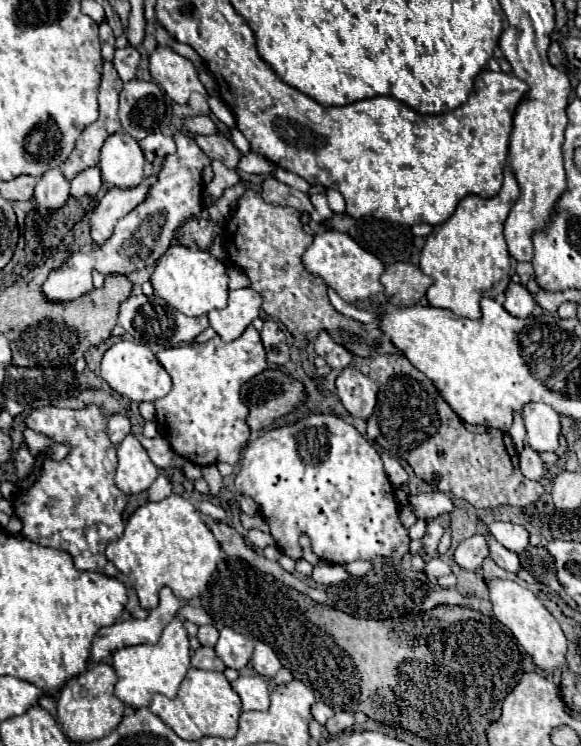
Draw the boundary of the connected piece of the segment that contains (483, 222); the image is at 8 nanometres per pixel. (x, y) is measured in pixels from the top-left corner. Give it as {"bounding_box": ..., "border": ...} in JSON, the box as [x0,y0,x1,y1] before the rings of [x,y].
{"bounding_box":[420,166,518,318],"border":[[[506,166],[504,184],[496,196],[482,198],[470,194],[460,200],[456,212],[444,224],[432,228],[420,256],[420,270],[436,280],[426,292],[430,306],[452,310],[464,318],[480,318],[478,302],[484,296],[482,292],[490,290],[510,270],[510,254],[502,232],[516,200],[518,182],[512,168]]]}

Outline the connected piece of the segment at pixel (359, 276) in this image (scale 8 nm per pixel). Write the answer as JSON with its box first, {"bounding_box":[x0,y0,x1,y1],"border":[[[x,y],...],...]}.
{"bounding_box":[302,230,384,302],"border":[[[326,230],[324,234],[316,234],[312,246],[304,252],[302,260],[312,274],[324,278],[324,282],[334,288],[346,302],[370,300],[384,292],[384,286],[380,284],[384,264],[344,232]]]}

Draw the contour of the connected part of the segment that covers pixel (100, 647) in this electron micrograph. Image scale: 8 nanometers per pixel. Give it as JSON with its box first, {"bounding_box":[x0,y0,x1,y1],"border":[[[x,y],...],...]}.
{"bounding_box":[90,588,184,664],"border":[[[170,588],[160,590],[160,604],[150,610],[148,618],[138,620],[122,620],[114,622],[112,626],[104,626],[98,630],[90,650],[90,662],[96,664],[110,656],[114,650],[132,644],[156,644],[162,636],[166,624],[178,614],[184,604],[170,592]]]}

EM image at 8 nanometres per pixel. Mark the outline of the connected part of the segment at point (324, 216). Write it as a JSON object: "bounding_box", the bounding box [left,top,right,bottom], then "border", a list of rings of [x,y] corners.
{"bounding_box":[310,194,334,222],"border":[[[312,194],[310,200],[312,200],[312,204],[314,204],[314,212],[310,214],[312,220],[316,220],[316,222],[326,222],[326,220],[330,220],[330,218],[334,216],[334,212],[330,210],[328,200],[326,200],[324,194]]]}

